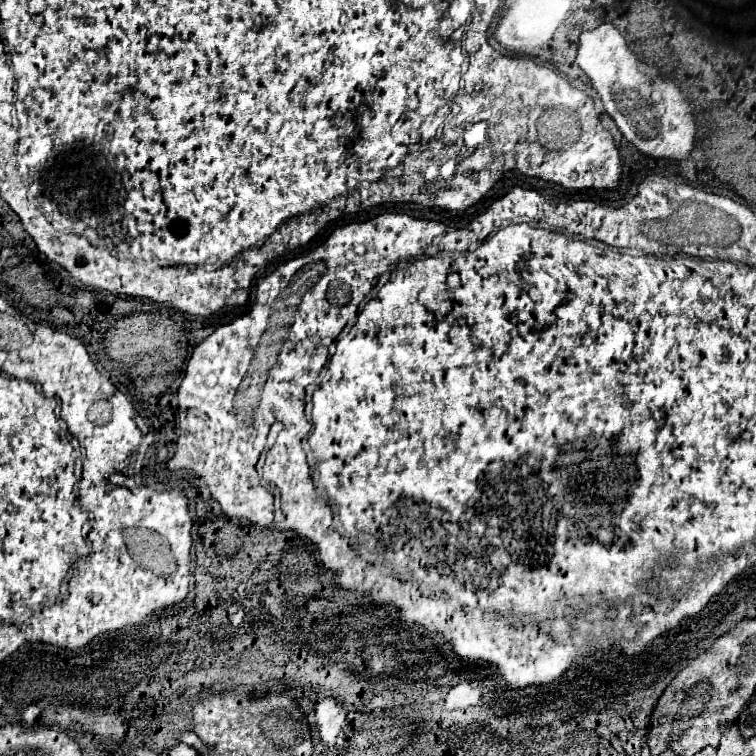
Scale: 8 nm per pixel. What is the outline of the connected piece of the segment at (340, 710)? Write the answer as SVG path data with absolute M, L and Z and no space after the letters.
M328 696L318 702L314 726L316 726L316 734L320 736L322 748L332 748L336 744L336 736L346 722L346 714L348 710L344 708L344 702L338 700L336 696Z

